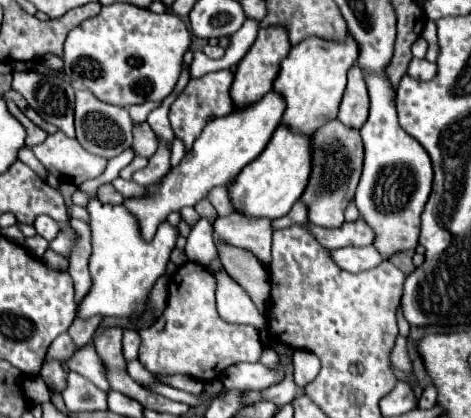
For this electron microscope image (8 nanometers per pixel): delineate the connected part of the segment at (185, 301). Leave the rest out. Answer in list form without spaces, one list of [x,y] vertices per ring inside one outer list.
[[[185,262],[169,278],[167,290],[167,308],[161,318],[151,328],[139,330],[139,362],[149,372],[185,374],[201,382],[209,382],[219,380],[233,364],[259,362],[259,330],[253,326],[237,326],[221,320],[215,306],[215,278],[205,266]]]

